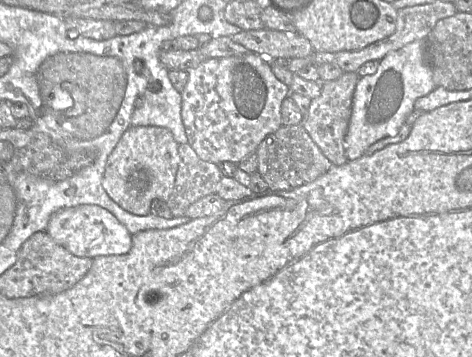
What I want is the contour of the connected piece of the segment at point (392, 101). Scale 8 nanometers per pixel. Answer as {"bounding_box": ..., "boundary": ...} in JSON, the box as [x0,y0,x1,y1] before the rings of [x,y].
{"bounding_box":[344,39,435,159],"boundary":[[[426,39],[413,41],[388,53],[379,61],[379,67],[374,74],[360,77],[356,84],[344,138],[347,159],[358,159],[373,143],[397,133],[414,110],[415,101],[435,88],[432,70],[427,63]]]}

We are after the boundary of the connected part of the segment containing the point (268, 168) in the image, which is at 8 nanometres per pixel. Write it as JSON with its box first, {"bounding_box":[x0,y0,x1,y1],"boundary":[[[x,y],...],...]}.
{"bounding_box":[255,124,333,192],"boundary":[[[301,124],[291,126],[281,125],[277,131],[264,138],[255,152],[258,158],[257,172],[267,183],[268,192],[289,191],[313,182],[333,166]]]}

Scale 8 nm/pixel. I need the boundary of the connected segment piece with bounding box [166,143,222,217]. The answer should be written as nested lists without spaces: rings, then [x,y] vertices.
[[[179,144],[175,184],[166,202],[173,217],[184,216],[191,204],[207,195],[216,194],[221,178],[216,164],[202,160],[190,144]]]

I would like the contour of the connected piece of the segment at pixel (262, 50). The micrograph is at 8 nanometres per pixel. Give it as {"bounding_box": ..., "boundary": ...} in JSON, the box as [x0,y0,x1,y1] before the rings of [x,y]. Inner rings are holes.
{"bounding_box":[230,28,313,60],"boundary":[[[263,28],[242,30],[230,36],[237,44],[269,60],[276,58],[308,57],[313,53],[309,40],[294,32]]]}

